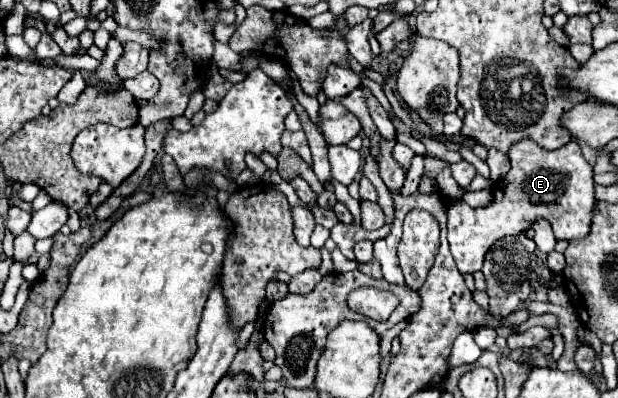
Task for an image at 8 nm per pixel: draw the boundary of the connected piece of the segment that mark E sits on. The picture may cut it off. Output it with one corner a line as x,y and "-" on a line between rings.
533,141
515,143
509,149
511,169
503,181
493,187
493,201
487,207
469,207
467,203
449,205
449,245
461,273
475,273
483,267
489,247
507,237
525,233
537,219
547,219
557,239
573,241
585,239
593,225
595,195
593,195
593,169
583,159
575,141
561,149
547,151

